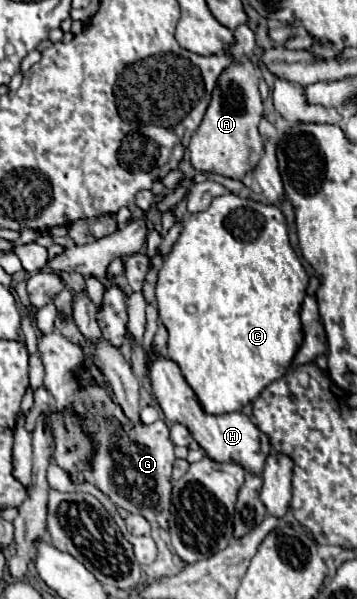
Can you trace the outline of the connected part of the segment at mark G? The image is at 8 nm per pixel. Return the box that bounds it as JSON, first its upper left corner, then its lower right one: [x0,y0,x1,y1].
[37,331,175,527]

